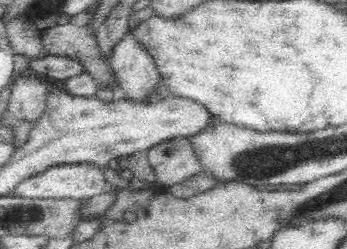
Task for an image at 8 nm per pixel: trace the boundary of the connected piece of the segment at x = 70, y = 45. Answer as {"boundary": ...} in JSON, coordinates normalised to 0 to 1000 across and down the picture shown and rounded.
{"boundary":[[[205,92],[161,96],[118,129],[124,129],[115,137],[118,173],[144,221],[231,229],[251,293],[274,325],[326,353],[323,277],[314,249],[291,241],[271,129],[259,129],[245,104]]]}

